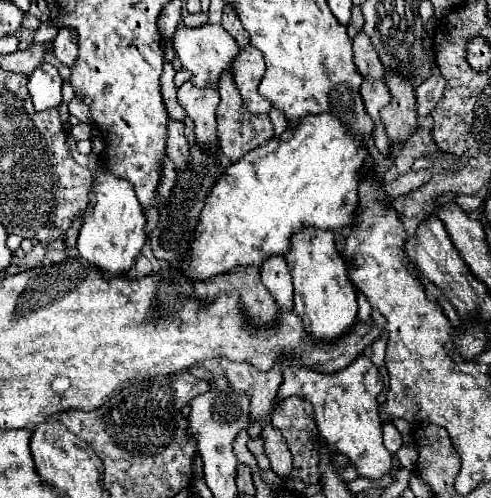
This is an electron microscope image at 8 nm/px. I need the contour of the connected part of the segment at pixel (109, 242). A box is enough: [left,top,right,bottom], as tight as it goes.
[78,166,146,280]

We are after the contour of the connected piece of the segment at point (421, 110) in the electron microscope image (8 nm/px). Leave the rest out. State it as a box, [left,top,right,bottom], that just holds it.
[416,66,444,116]

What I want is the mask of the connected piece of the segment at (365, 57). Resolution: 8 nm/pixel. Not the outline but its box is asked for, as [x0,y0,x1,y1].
[354,32,386,80]

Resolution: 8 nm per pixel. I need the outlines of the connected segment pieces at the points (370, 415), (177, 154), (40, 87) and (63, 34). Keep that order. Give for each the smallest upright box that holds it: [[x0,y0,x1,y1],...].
[[278,354,392,480],[168,120,190,170],[28,64,62,110],[52,28,78,66]]

